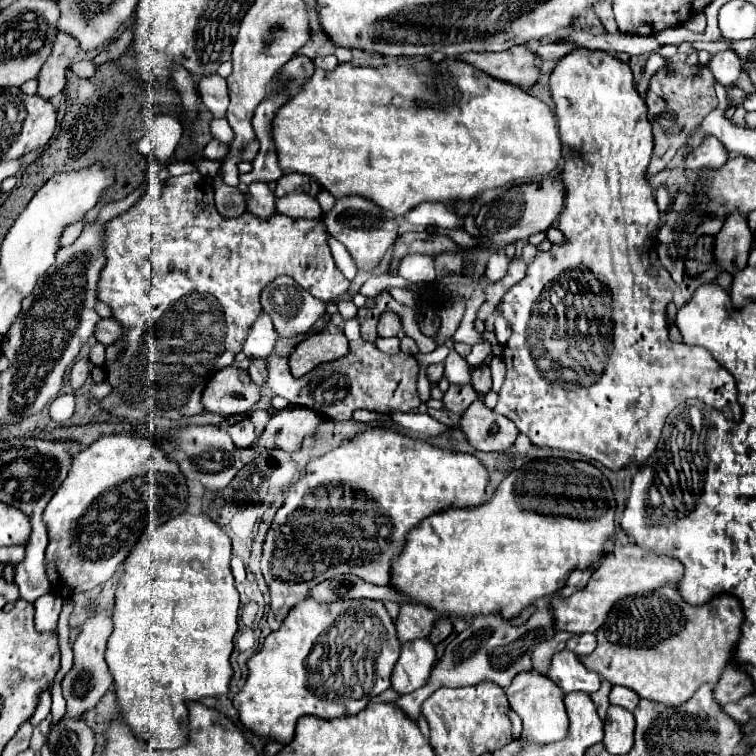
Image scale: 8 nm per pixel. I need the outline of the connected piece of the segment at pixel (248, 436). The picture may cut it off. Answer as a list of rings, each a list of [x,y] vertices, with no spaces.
[[[241,419],[235,425],[231,425],[229,427],[229,435],[231,435],[235,447],[241,447],[241,449],[251,447],[255,443],[255,437],[257,437],[255,425],[249,419]]]

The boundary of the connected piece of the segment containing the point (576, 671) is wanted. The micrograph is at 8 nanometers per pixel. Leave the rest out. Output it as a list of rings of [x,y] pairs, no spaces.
[[[563,649],[559,655],[551,659],[551,667],[547,669],[545,677],[551,679],[557,687],[561,687],[563,693],[571,691],[595,693],[601,687],[599,675],[585,669],[583,663],[579,663],[579,657],[567,649]]]

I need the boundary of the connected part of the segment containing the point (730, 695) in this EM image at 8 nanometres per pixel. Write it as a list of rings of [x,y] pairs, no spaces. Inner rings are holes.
[[[727,665],[717,681],[717,685],[713,687],[713,697],[719,705],[725,703],[735,703],[745,695],[755,693],[753,683],[747,679],[747,675],[735,667],[735,665]]]

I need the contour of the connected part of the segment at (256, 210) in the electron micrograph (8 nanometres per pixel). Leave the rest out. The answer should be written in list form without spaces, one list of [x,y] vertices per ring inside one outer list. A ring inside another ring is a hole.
[[[251,183],[247,193],[247,211],[259,219],[275,215],[275,195],[265,183]]]

